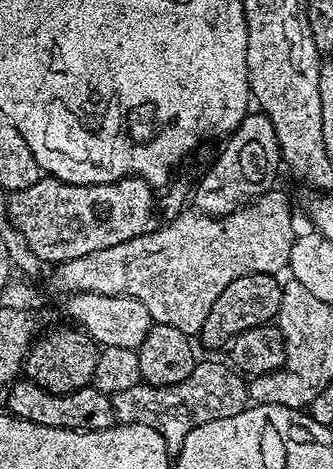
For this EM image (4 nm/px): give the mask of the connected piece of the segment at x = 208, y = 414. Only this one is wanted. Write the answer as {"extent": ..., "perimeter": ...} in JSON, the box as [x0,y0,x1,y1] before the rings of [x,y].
{"extent":[111,361,249,448],"perimeter":[[[200,361],[181,384],[172,386],[150,386],[140,381],[138,386],[125,388],[125,392],[111,395],[116,423],[124,426],[141,424],[153,428],[166,440],[168,447],[178,448],[183,445],[185,436],[201,424],[213,420],[232,418],[247,409],[249,405],[249,386],[244,375],[232,368],[226,361]]]}

